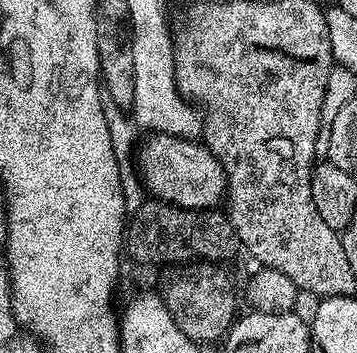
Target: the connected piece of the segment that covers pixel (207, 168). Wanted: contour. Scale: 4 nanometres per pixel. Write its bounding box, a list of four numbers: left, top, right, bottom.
[139,134,227,210]

